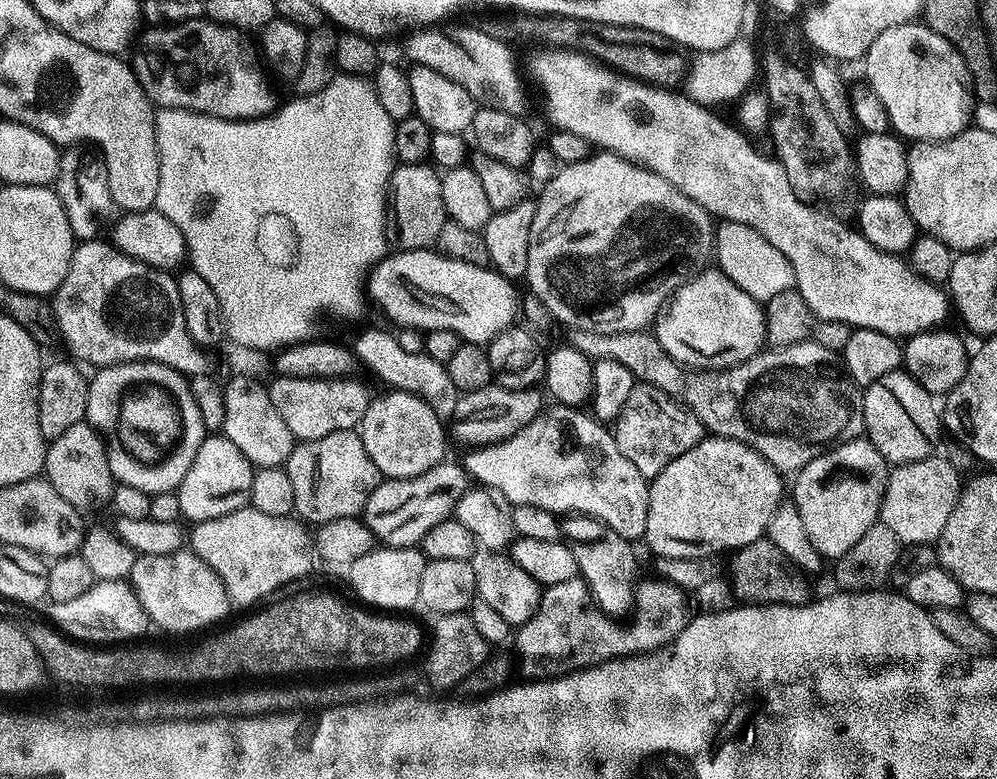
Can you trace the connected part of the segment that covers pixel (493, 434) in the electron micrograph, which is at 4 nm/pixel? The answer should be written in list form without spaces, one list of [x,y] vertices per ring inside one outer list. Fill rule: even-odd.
[[[489,386],[482,390],[463,393],[457,402],[457,408],[453,412],[450,421],[450,436],[460,444],[465,444],[465,449],[484,448],[487,444],[497,444],[522,430],[530,422],[534,422],[536,415],[542,410],[540,404],[539,391],[536,388],[501,388],[499,386]]]

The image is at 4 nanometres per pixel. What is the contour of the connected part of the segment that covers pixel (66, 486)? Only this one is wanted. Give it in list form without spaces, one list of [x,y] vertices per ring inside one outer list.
[[[87,422],[70,426],[66,434],[58,434],[56,440],[47,445],[44,453],[43,475],[70,502],[70,506],[87,510],[95,504],[107,505],[112,498],[114,481],[108,461],[108,449],[104,446],[104,438]]]

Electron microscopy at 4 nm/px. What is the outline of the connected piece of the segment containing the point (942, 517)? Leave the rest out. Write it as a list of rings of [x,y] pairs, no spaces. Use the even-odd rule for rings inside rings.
[[[937,454],[918,462],[898,464],[889,471],[879,523],[890,526],[901,545],[932,544],[940,539],[946,522],[950,522],[950,514],[960,498],[962,479],[955,466],[942,456]]]

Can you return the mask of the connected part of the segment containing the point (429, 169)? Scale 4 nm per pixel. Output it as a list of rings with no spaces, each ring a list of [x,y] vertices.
[[[428,162],[393,167],[386,197],[386,232],[397,249],[435,249],[438,233],[448,220],[446,206],[442,206],[440,177],[441,173]]]

